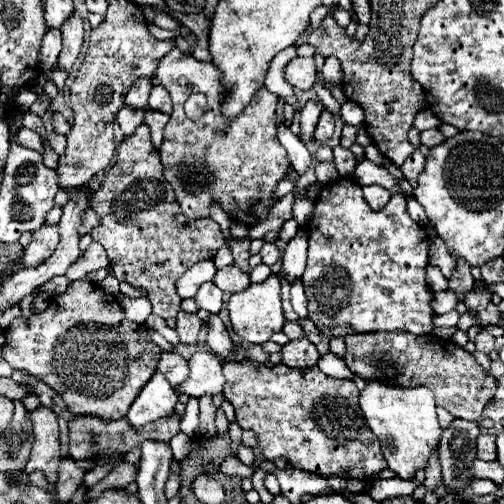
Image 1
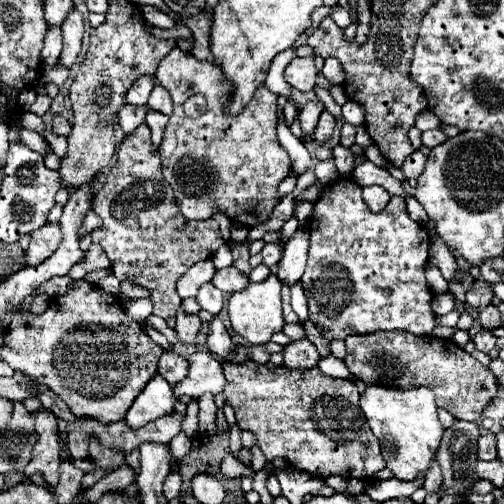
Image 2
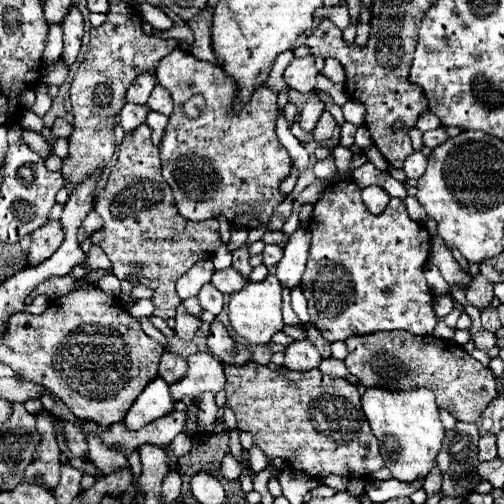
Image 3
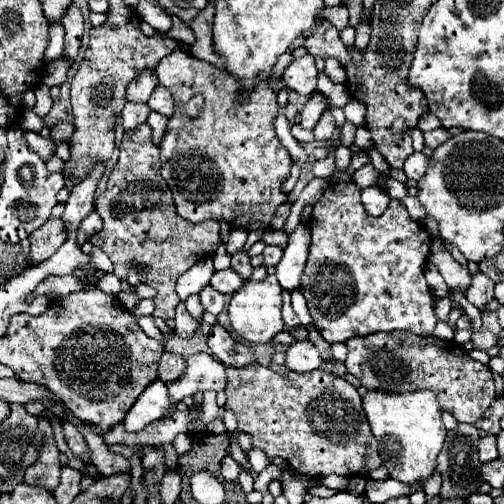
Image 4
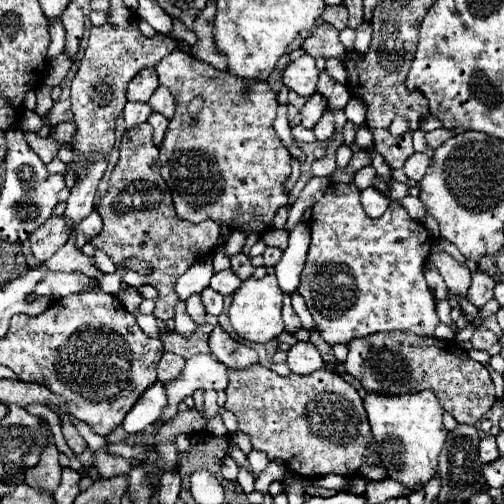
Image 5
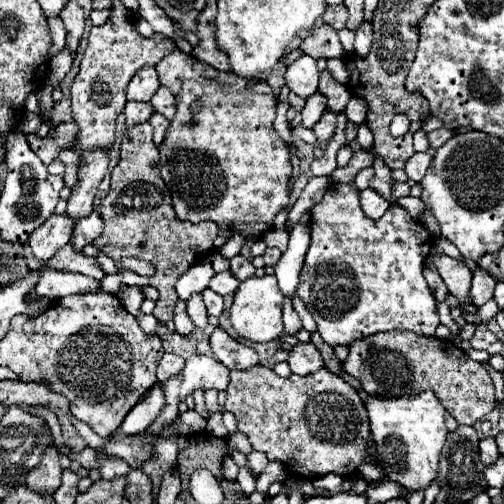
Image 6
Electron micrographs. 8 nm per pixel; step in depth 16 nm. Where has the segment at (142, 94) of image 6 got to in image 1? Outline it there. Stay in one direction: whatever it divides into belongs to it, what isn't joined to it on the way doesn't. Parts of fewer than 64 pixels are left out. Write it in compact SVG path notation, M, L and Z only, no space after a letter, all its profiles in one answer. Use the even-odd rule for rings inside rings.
M142 78L136 84L132 84L132 88L128 90L128 94L124 98L126 106L132 106L132 108L148 108L150 88L152 88L152 80L148 80L148 78Z

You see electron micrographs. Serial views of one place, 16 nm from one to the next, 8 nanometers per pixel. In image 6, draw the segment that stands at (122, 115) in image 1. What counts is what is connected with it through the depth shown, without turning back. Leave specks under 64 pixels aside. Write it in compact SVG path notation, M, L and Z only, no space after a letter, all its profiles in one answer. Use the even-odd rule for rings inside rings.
M128 102L124 108L124 116L126 116L126 128L142 124L148 120L148 116L152 114L152 106L148 102Z

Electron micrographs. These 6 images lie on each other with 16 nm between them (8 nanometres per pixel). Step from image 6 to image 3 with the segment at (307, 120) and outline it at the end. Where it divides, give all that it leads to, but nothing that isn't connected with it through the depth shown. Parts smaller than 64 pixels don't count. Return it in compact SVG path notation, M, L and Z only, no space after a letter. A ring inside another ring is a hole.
M320 98L308 100L304 104L302 112L300 112L300 126L302 126L302 130L312 132L316 128L316 124L318 124L318 118L320 118L322 112L324 112L324 102Z

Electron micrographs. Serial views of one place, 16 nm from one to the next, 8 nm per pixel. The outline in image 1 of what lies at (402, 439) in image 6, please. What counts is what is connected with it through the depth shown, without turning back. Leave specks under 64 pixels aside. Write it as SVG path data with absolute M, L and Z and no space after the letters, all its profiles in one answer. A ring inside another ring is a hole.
M366 380L364 390L360 392L360 408L366 416L368 426L378 436L382 444L384 458L388 462L388 468L396 472L398 478L410 480L414 478L416 470L426 468L430 450L440 444L442 426L436 418L436 404L434 394L426 386L414 386L414 388L400 388L392 386L384 380Z

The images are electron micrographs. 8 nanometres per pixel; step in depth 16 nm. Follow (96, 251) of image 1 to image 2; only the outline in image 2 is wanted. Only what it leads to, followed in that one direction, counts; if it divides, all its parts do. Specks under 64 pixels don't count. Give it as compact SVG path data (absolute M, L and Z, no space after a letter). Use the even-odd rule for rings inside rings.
M94 242L94 244L90 244L90 248L84 252L84 260L82 260L80 264L76 264L74 268L70 268L68 278L72 278L72 280L82 280L88 272L100 270L100 268L110 270L110 260L108 260L104 248Z

